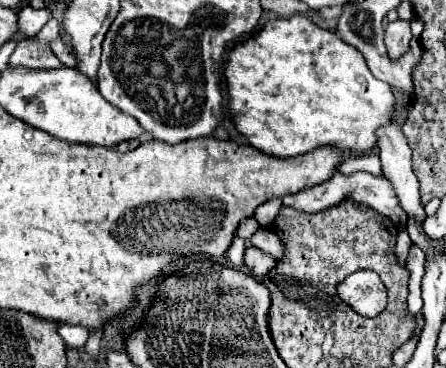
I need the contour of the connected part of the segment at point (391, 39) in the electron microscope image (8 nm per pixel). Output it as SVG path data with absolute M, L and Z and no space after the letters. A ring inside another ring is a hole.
M395 20L385 28L385 44L387 44L387 52L393 60L397 60L399 56L403 56L409 50L409 42L411 42L411 26L409 20Z

